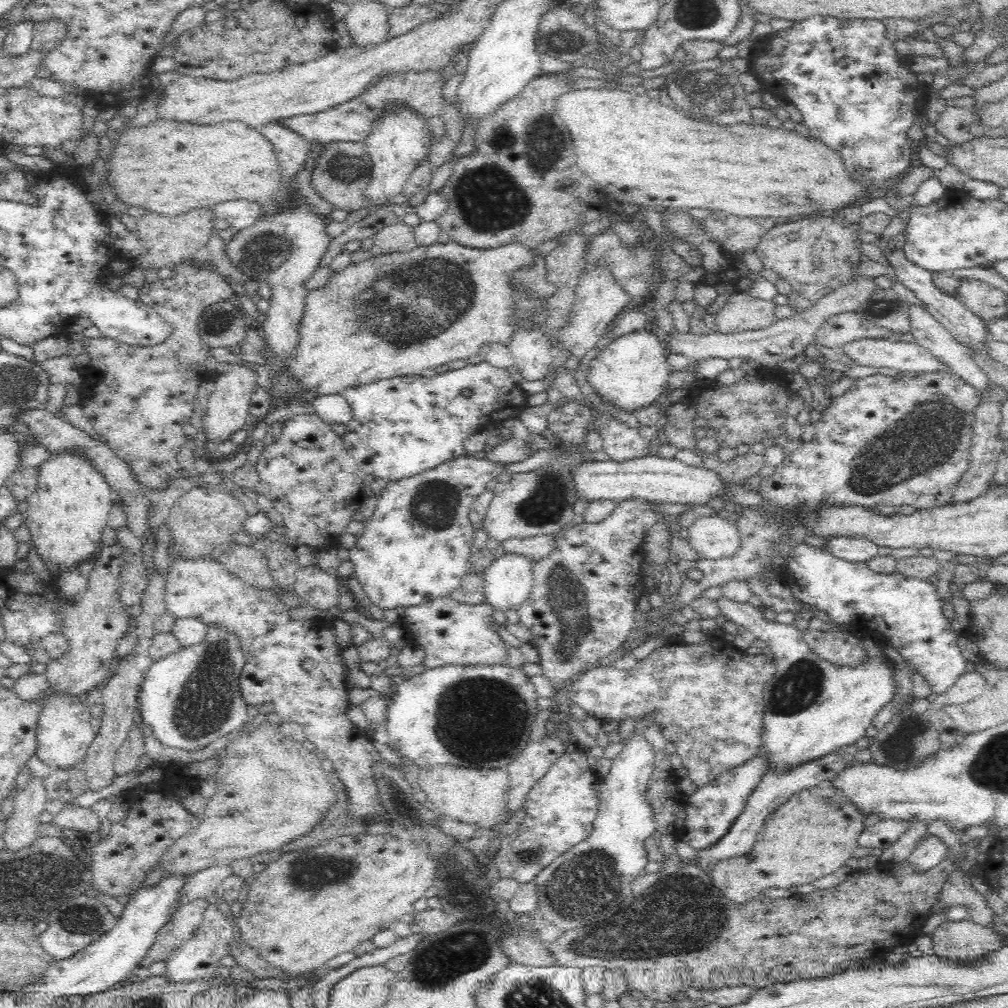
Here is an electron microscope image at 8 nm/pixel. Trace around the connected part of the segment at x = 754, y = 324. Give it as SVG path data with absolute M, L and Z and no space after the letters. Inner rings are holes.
M736 292L714 315L718 334L734 334L770 326L774 319L773 301L754 298L747 292Z

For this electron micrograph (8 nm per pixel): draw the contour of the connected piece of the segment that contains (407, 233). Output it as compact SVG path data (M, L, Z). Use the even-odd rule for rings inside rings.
M402 221L383 227L372 238L375 250L382 256L397 252L407 253L417 247L413 228Z

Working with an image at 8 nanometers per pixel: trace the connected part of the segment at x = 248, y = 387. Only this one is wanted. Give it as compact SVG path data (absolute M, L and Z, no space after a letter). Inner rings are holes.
M245 361L236 362L229 367L227 372L219 374L214 381L214 391L203 400L207 408L203 418L203 428L209 441L228 440L234 432L247 428L245 422L250 414L250 398L258 389L257 377L256 371Z

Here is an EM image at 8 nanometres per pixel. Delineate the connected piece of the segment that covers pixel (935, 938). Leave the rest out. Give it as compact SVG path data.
M969 918L960 922L944 921L930 933L934 955L950 964L974 964L1002 948L998 934Z

